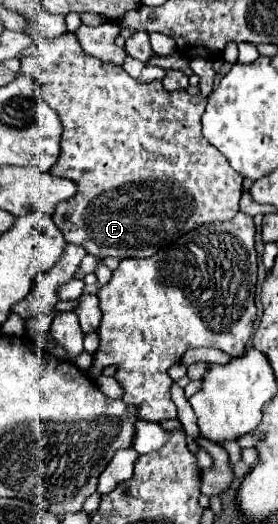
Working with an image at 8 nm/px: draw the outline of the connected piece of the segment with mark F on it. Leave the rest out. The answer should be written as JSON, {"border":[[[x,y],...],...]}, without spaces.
{"border":[[[26,20],[26,34],[32,36],[32,40],[36,42],[36,46],[40,48],[40,72],[34,74],[36,80],[36,96],[44,102],[48,102],[48,106],[52,106],[64,124],[64,140],[60,142],[60,158],[56,162],[56,166],[50,170],[52,174],[60,176],[60,178],[70,178],[78,184],[78,192],[70,198],[64,200],[56,206],[56,212],[52,214],[54,224],[60,228],[60,232],[64,234],[66,242],[70,244],[78,244],[82,246],[88,254],[94,254],[98,258],[148,258],[152,254],[156,254],[160,248],[164,248],[168,242],[184,236],[186,232],[208,224],[208,222],[216,222],[216,220],[232,220],[232,216],[236,216],[238,212],[238,200],[242,194],[242,176],[236,174],[236,170],[232,170],[228,158],[224,154],[220,154],[220,150],[216,150],[216,146],[212,146],[210,142],[204,140],[202,136],[202,124],[200,118],[206,110],[206,100],[202,96],[190,96],[190,94],[178,94],[178,92],[168,92],[162,84],[162,80],[152,80],[152,82],[138,82],[134,78],[130,78],[130,74],[122,68],[116,66],[112,62],[102,62],[94,56],[86,56],[78,44],[78,38],[74,32],[66,32],[58,38],[46,38],[38,26],[32,20]]]}

